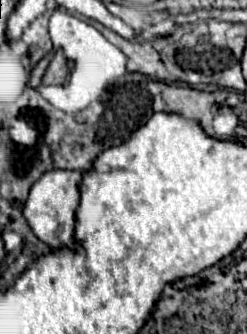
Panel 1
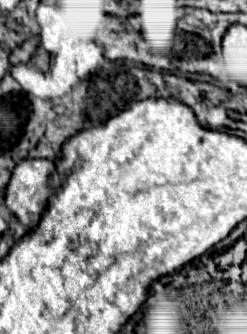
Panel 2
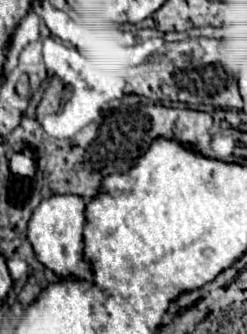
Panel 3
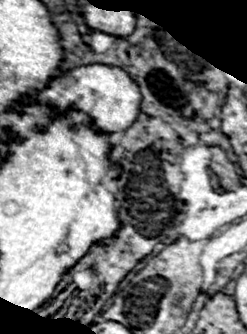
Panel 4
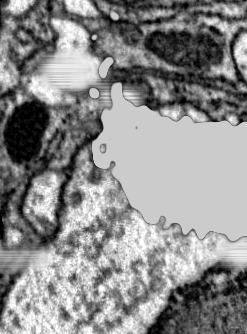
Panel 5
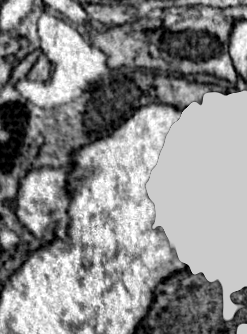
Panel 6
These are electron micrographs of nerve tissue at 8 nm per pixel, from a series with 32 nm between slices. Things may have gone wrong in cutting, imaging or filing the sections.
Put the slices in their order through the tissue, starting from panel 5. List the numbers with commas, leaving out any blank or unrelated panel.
5, 2, 6, 1, 3, 4

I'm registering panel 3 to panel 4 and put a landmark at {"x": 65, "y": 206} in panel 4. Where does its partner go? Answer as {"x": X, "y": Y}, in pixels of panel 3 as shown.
{"x": 174, "y": 206}

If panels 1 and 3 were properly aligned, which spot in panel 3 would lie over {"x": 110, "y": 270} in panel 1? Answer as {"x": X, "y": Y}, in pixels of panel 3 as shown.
{"x": 116, "y": 289}

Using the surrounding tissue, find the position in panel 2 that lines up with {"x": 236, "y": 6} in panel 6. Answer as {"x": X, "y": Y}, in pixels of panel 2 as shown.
{"x": 234, "y": 12}

